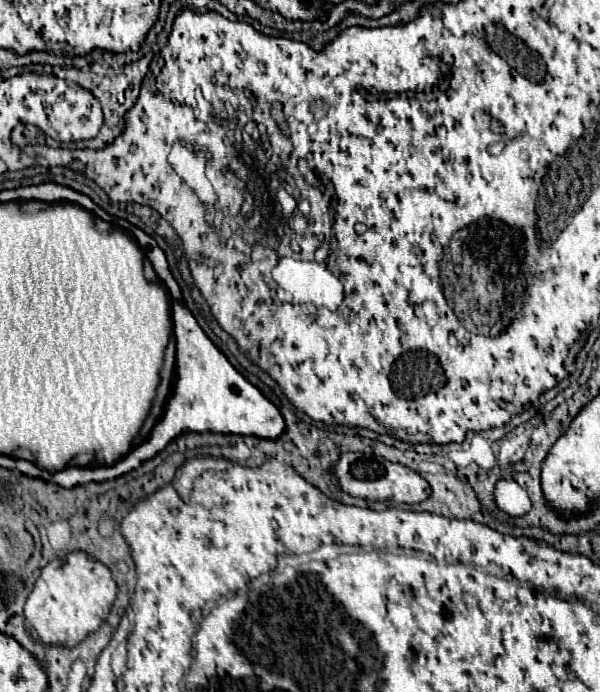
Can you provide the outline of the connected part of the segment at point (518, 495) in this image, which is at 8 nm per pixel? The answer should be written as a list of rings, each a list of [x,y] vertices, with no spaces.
[[[499,480],[497,482],[495,502],[503,512],[507,512],[511,516],[523,516],[531,508],[527,492],[515,480]]]

